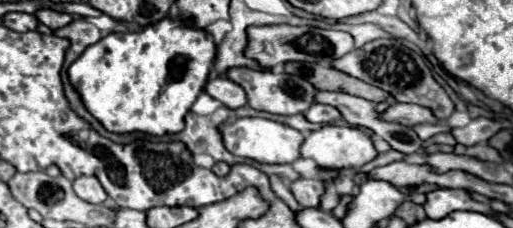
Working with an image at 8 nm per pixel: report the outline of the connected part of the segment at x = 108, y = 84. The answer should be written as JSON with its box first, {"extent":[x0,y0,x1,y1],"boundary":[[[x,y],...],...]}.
{"extent":[67,19,215,137],"boundary":[[[163,19],[155,25],[149,25],[141,33],[111,33],[89,45],[79,59],[69,67],[67,75],[73,89],[81,95],[87,111],[97,117],[97,121],[111,133],[147,133],[155,137],[163,137],[167,133],[179,133],[183,129],[185,115],[197,95],[203,91],[207,75],[213,67],[215,59],[215,43],[213,37],[197,27],[187,27],[179,19]]]}

